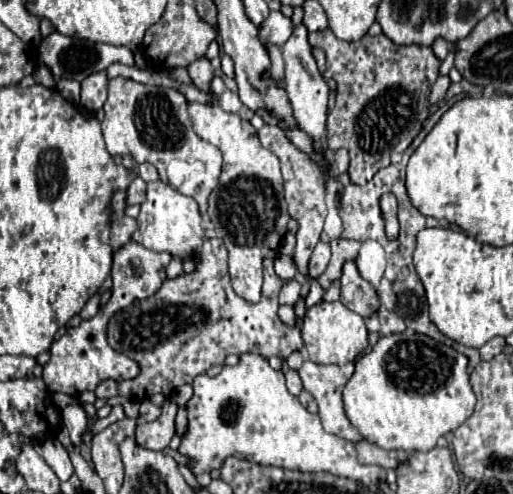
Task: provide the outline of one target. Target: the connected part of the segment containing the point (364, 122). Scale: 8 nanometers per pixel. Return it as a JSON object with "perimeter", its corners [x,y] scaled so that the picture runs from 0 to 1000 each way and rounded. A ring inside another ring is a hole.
{"perimeter":[[[630,59],[618,67],[602,67],[602,87],[606,95],[630,99],[637,111],[637,144],[630,156],[637,160],[641,148],[641,156],[657,164],[653,217],[641,229],[637,298],[649,306],[673,298],[684,318],[680,334],[684,370],[712,374],[712,366],[719,366],[739,342],[758,334],[762,310],[786,310],[801,294],[801,285],[817,273],[825,245],[836,237],[836,176],[856,156],[860,119],[848,115],[840,95],[817,95],[817,91],[778,95],[762,87],[747,67],[735,75],[712,71],[700,83],[676,87],[657,79],[645,59]]]}

